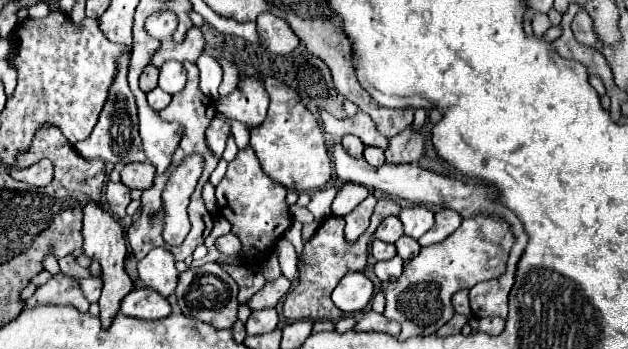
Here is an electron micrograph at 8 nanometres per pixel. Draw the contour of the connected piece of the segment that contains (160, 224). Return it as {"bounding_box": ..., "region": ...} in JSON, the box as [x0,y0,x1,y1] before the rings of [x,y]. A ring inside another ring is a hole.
{"bounding_box":[127,171,171,259],"region":[[[171,171],[155,177],[155,185],[145,189],[141,195],[139,213],[133,217],[133,225],[127,229],[127,243],[135,247],[135,255],[143,259],[155,247],[169,247],[163,241],[163,227],[165,227],[165,211],[163,211],[163,187],[169,179]]]}

